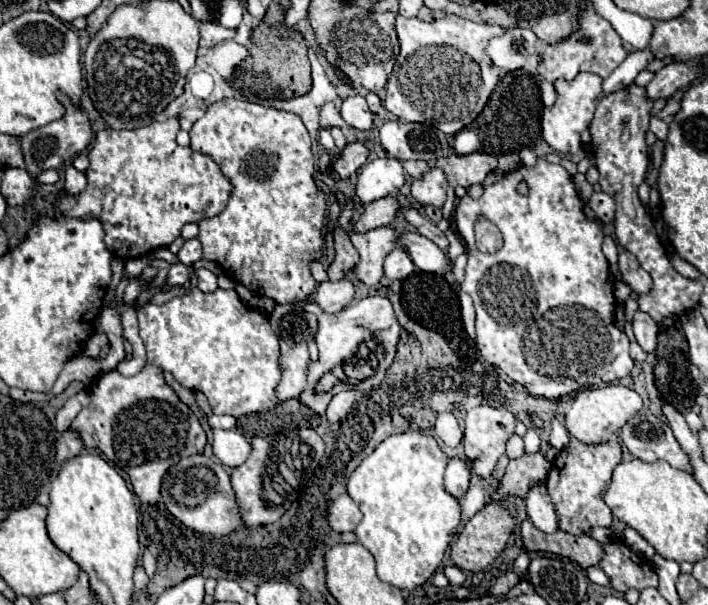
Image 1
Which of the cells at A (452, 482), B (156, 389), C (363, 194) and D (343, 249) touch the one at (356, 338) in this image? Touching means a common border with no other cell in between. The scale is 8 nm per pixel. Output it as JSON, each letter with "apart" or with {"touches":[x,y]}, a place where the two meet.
{"A":"apart","B":"apart","C":"apart","D":"apart"}

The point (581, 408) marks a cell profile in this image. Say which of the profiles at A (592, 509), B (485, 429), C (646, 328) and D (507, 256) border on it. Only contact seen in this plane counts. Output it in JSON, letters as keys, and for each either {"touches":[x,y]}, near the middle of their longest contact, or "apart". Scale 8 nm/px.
{"A":{"touches":[590,444]},"B":"apart","C":"apart","D":{"touches":[589,387]}}

